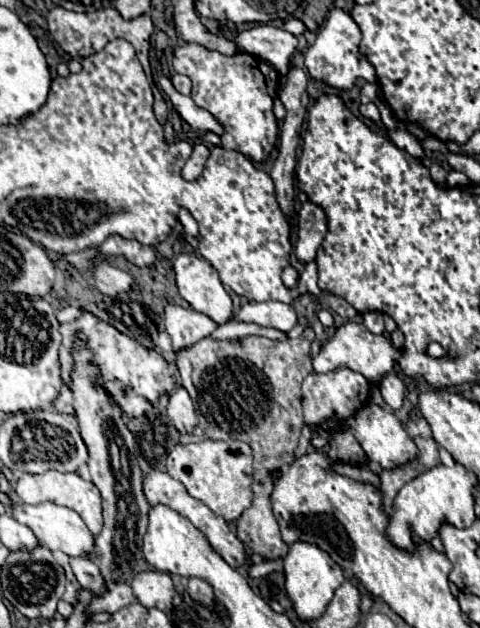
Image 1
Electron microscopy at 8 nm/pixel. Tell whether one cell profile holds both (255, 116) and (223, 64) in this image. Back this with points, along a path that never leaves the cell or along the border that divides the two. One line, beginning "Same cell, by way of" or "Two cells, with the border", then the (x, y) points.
Same cell, by way of (250, 111)

